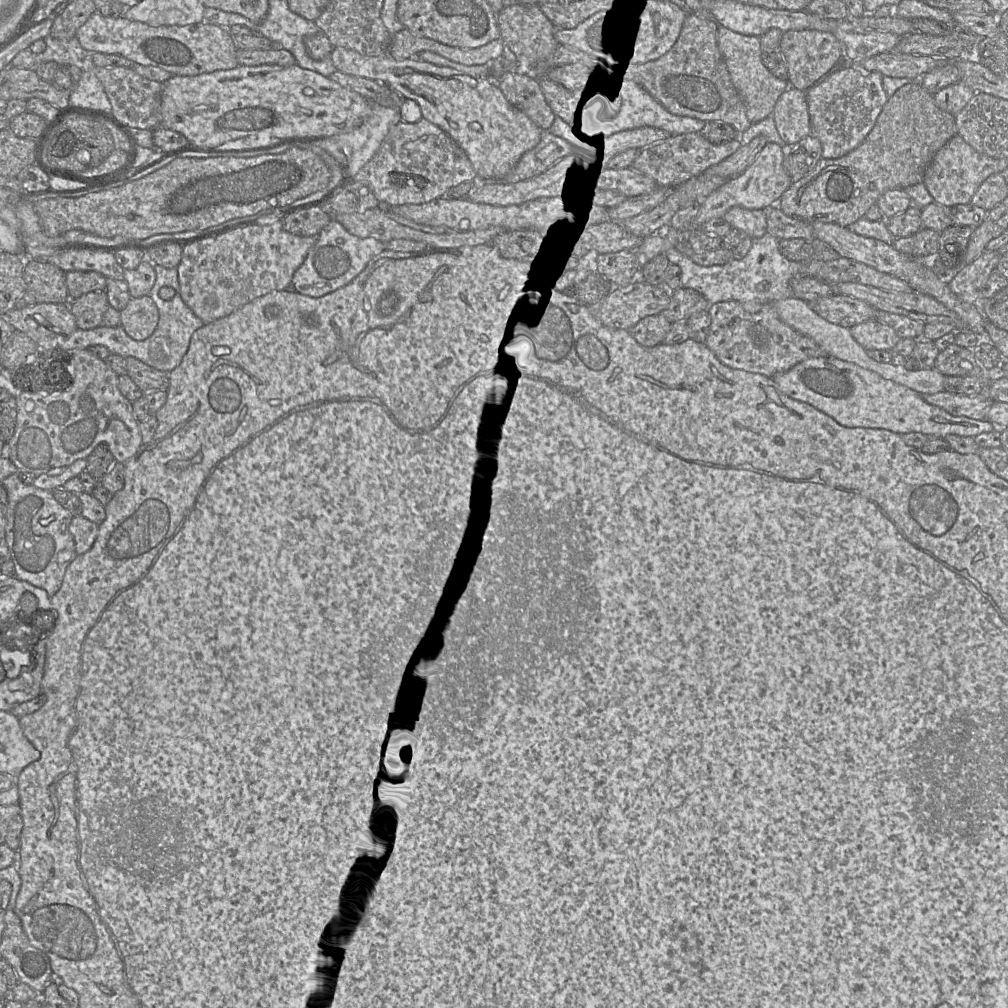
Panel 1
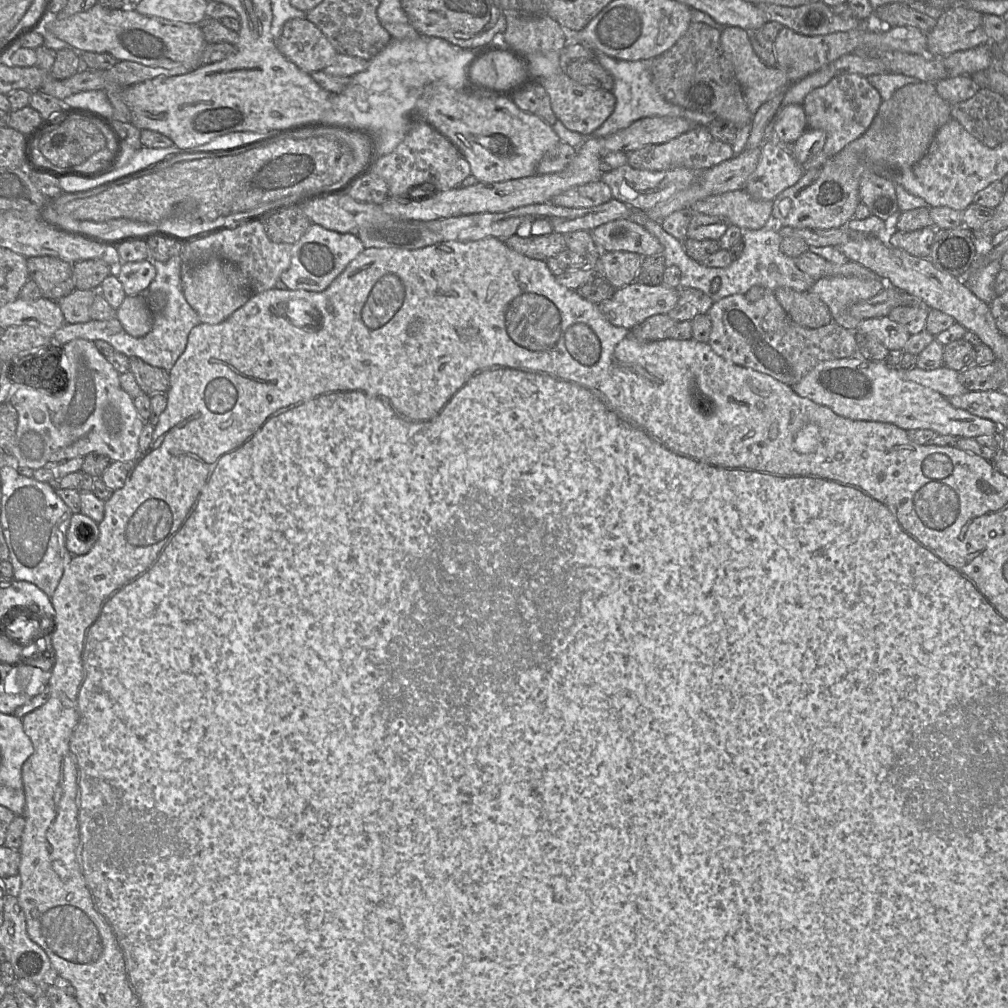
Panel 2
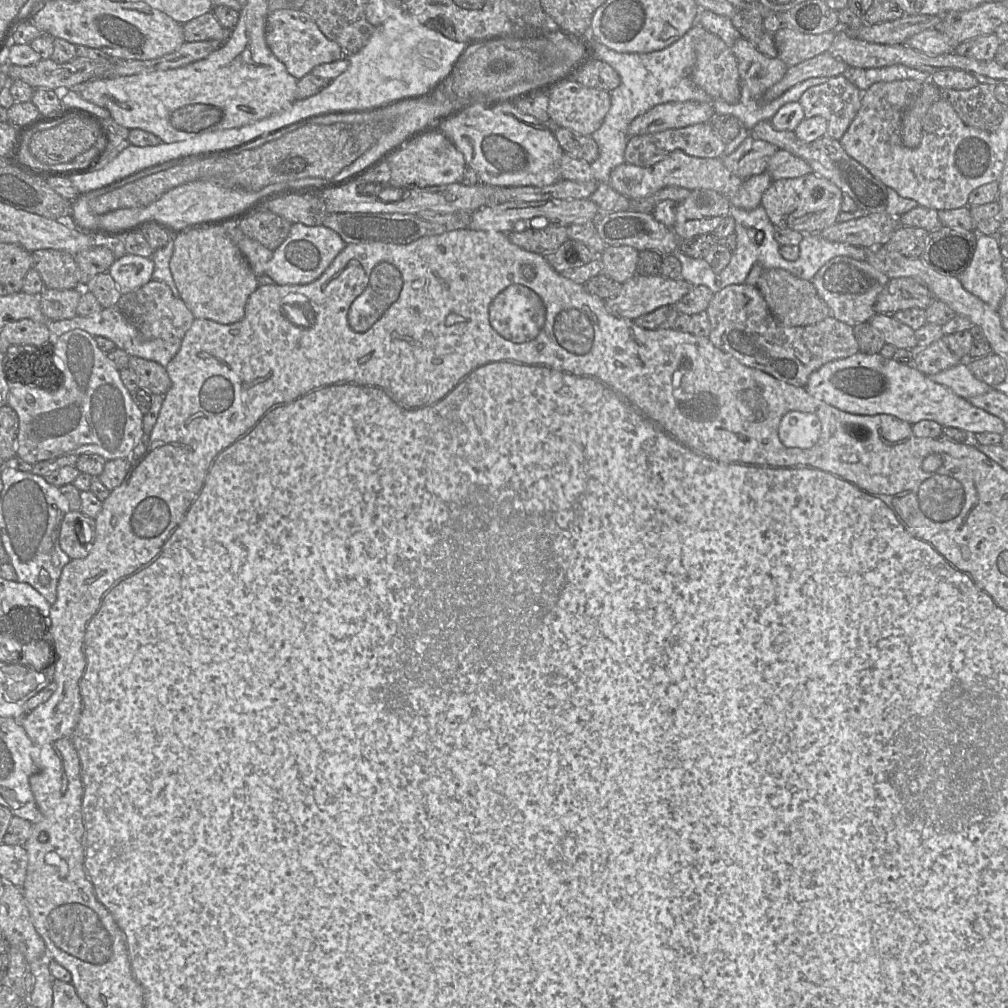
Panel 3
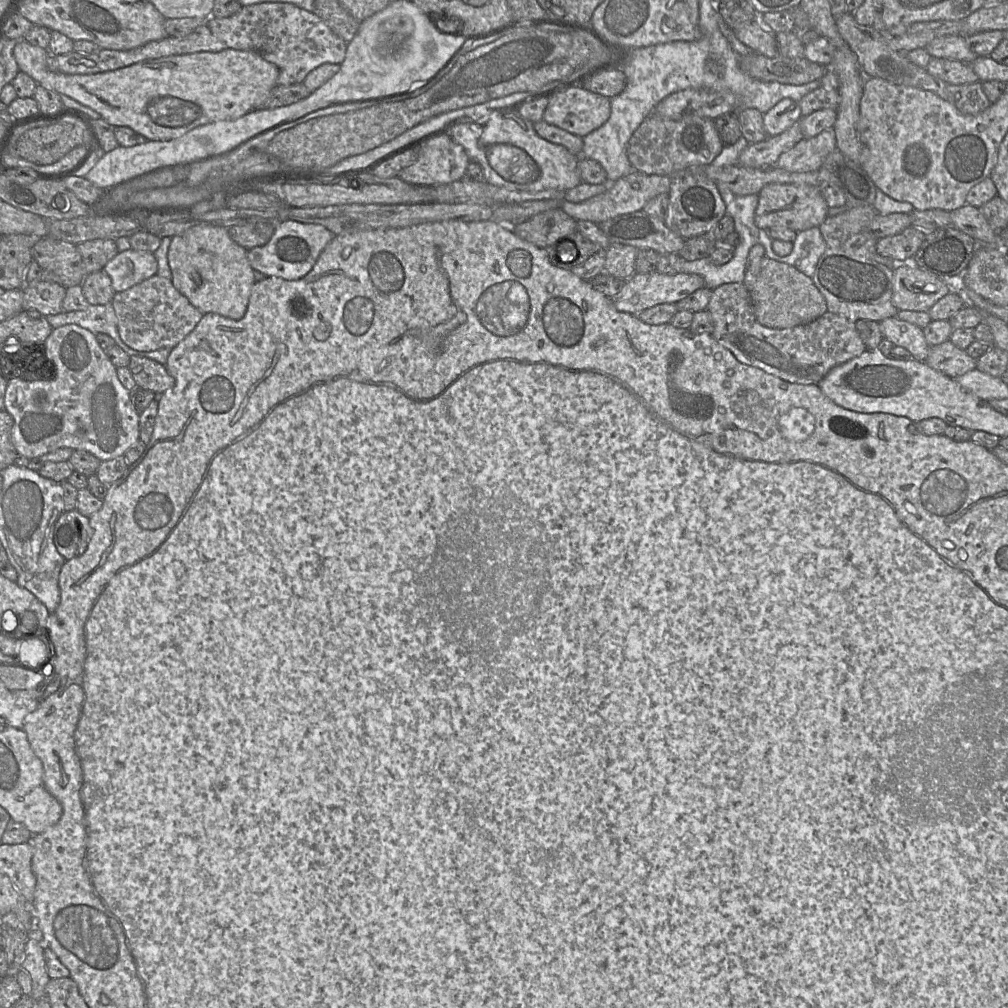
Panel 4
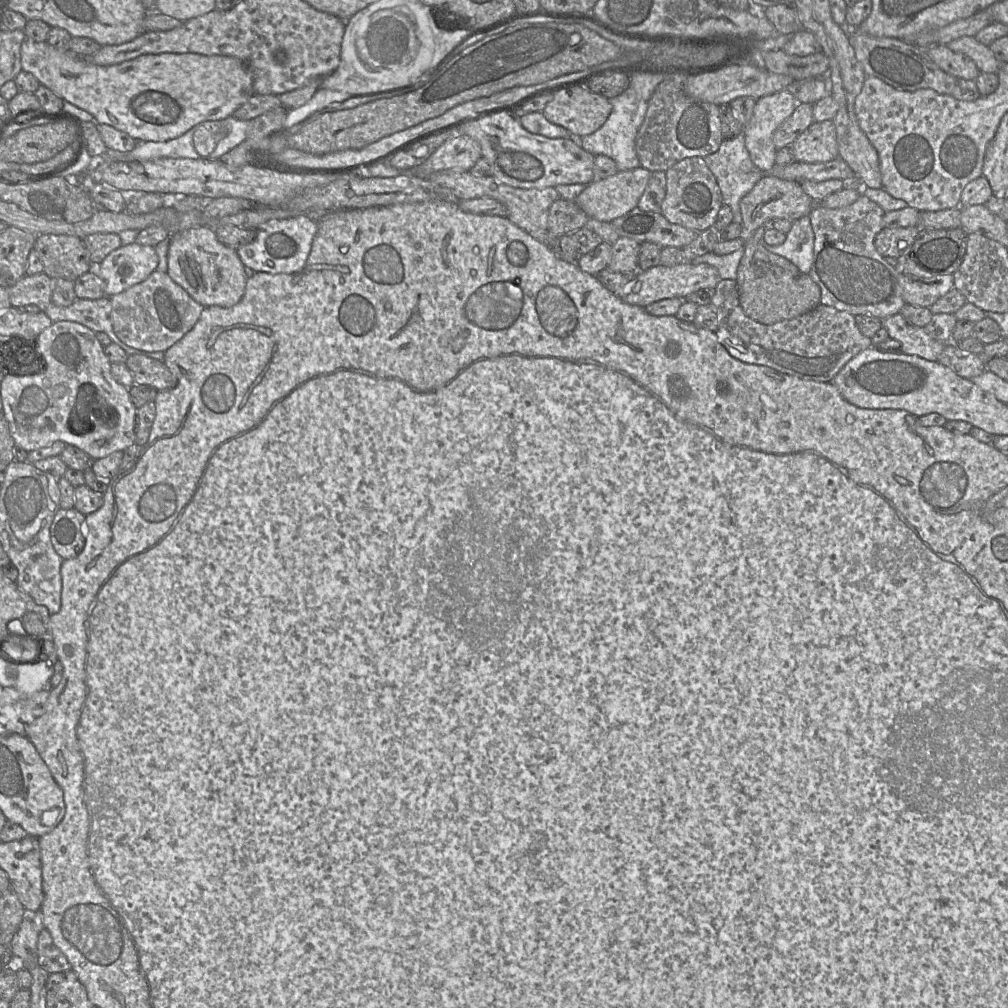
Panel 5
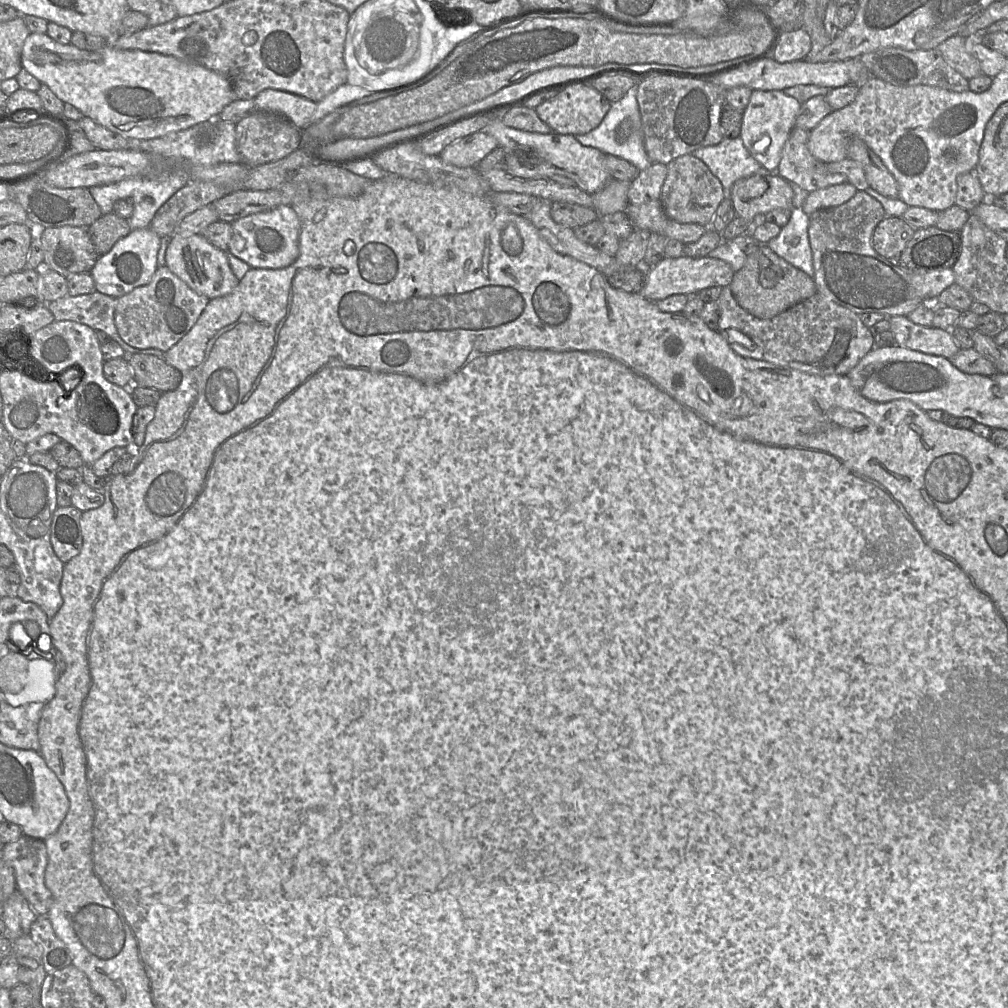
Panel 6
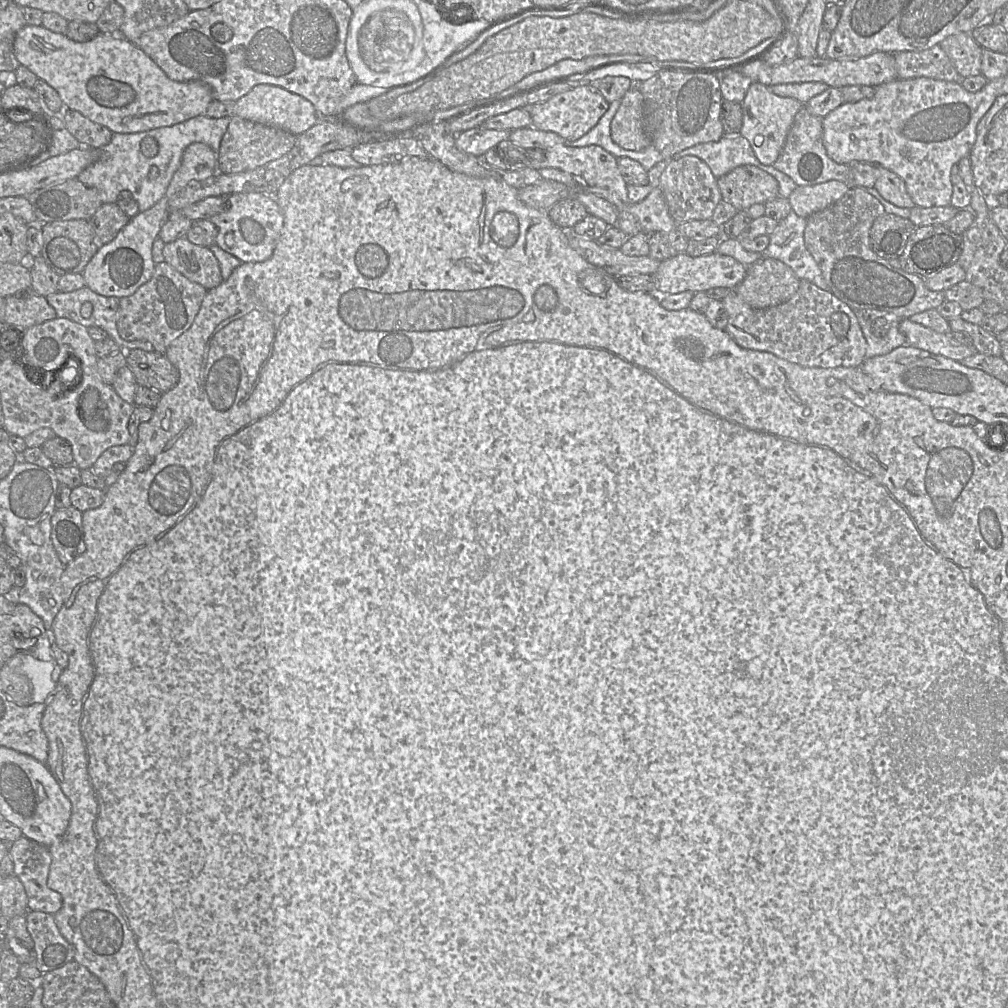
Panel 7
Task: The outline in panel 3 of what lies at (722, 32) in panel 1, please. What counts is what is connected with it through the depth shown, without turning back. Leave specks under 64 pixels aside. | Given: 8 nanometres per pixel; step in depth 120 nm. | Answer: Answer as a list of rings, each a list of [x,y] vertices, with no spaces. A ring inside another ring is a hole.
[[[744,37],[735,41],[731,51],[737,59],[741,84],[756,100],[761,100],[764,93],[779,82],[789,68],[780,58],[763,55]]]

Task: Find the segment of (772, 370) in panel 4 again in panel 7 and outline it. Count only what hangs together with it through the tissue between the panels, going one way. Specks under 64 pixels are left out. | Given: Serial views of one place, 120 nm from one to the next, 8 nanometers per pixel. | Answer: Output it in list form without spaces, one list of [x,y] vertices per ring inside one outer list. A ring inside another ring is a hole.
[[[800,279],[798,290],[789,300],[777,306],[763,308],[763,309],[754,308],[750,306],[748,303],[746,303],[741,297],[739,297],[735,291],[730,291],[729,294],[724,299],[722,299],[722,303],[728,314],[728,324],[724,330],[742,348],[769,352],[789,362],[804,367],[814,367],[814,368],[861,367],[861,365],[864,363],[866,359],[867,343],[854,311],[846,303],[838,299],[830,291],[823,290],[819,288],[817,285],[814,285],[813,283],[805,279]]]

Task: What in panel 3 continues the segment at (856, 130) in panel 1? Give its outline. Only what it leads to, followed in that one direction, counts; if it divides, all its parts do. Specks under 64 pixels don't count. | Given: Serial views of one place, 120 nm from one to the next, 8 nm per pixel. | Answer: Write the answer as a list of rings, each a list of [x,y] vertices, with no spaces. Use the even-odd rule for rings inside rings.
[[[844,75],[810,87],[800,97],[805,118],[821,116],[827,121],[826,136],[840,140],[861,105],[862,92]]]

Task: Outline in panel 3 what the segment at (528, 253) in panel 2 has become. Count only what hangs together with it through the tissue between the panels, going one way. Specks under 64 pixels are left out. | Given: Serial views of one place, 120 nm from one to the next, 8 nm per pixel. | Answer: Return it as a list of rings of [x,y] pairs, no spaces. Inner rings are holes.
[[[553,222],[544,229],[534,230],[530,228],[523,232],[512,231],[508,236],[513,244],[543,256],[556,251],[569,239],[568,227]]]

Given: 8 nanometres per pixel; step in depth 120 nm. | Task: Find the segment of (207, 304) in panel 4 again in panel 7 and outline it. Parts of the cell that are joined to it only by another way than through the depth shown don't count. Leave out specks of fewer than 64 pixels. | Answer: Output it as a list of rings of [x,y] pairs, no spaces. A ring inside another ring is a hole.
[[[186,237],[165,243],[163,255],[170,266],[207,290],[224,281],[219,262],[209,247],[193,244]]]

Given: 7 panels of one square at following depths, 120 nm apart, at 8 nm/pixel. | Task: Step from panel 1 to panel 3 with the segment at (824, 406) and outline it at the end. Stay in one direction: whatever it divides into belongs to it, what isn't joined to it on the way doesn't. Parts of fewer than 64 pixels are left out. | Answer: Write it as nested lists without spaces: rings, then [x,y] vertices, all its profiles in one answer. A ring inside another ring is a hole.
[[[858,352],[847,358],[830,361],[812,372],[808,378],[806,390],[816,398],[852,414],[876,415],[889,414],[913,425],[922,420],[933,420],[942,427],[954,427],[975,435],[982,432],[1003,434],[1007,425],[997,416],[972,405],[967,399],[957,395],[950,388],[932,381],[929,376],[916,367],[901,364],[892,358],[885,358],[880,353],[867,354]]]

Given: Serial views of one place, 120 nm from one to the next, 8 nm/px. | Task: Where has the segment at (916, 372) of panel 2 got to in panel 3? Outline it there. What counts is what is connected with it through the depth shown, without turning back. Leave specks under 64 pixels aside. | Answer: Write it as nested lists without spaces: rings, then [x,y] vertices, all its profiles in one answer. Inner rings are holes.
[[[968,360],[961,361],[959,364],[939,373],[929,375],[929,378],[950,388],[957,395],[967,400],[985,394],[992,389],[988,384],[973,375],[968,367]]]

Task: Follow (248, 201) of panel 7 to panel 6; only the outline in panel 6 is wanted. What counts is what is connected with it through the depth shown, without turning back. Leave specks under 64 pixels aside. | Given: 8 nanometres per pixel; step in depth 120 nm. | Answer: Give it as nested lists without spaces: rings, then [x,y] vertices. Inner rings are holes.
[[[288,205],[253,213],[231,222],[232,236],[228,252],[251,268],[278,269],[292,264],[299,255],[300,220]]]

